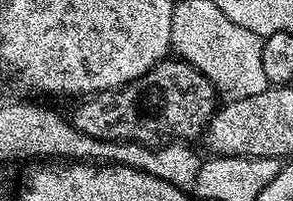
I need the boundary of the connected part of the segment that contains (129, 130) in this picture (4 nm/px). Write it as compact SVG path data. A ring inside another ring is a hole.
M167 58L160 61L148 74L136 78L132 83L125 84L112 92L97 92L96 95L83 99L82 104L72 115L72 123L76 130L88 134L97 140L127 140L147 146L161 146L170 141L190 142L193 136L203 135L206 123L216 111L216 89L209 80L182 59Z

